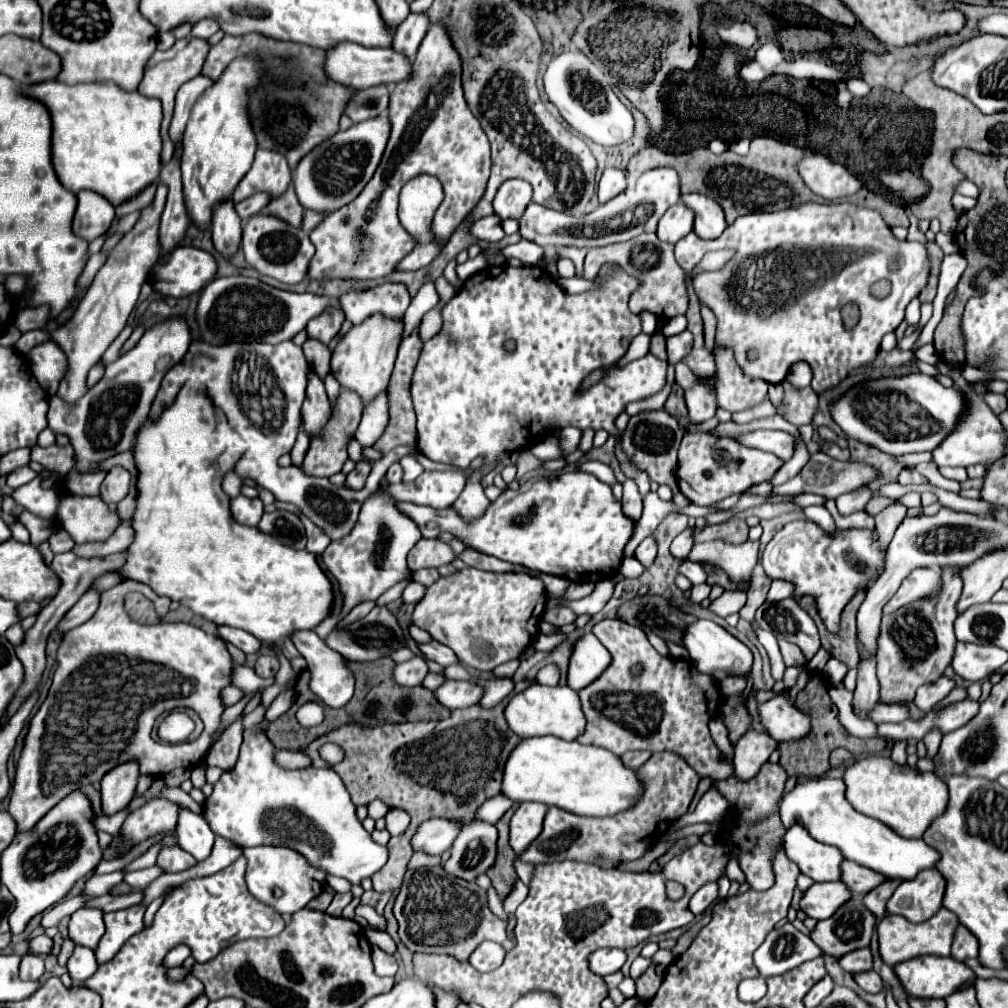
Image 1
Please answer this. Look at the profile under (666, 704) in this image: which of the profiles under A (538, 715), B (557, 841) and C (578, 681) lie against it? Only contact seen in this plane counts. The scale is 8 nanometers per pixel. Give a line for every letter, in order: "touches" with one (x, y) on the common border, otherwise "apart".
A: touches (583, 715)
B: touches (681, 757)
C: touches (606, 667)

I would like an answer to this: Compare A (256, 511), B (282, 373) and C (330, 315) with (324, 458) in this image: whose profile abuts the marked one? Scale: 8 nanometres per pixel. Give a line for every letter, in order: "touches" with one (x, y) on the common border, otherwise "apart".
A: apart
B: touches (312, 475)
C: apart

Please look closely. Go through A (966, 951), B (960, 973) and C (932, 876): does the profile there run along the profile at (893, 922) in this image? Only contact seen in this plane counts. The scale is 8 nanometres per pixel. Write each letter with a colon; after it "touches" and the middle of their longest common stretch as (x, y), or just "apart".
A: touches (951, 943)
B: touches (922, 956)
C: touches (914, 921)

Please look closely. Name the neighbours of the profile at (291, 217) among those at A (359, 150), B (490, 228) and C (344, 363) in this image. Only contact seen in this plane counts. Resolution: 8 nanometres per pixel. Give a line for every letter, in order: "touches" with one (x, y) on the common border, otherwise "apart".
A: touches (297, 196)
B: apart
C: apart

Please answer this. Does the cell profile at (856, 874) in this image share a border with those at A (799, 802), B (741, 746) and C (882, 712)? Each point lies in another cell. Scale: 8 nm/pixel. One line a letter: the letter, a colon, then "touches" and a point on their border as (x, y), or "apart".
A: touches (866, 867)
B: apart
C: apart

